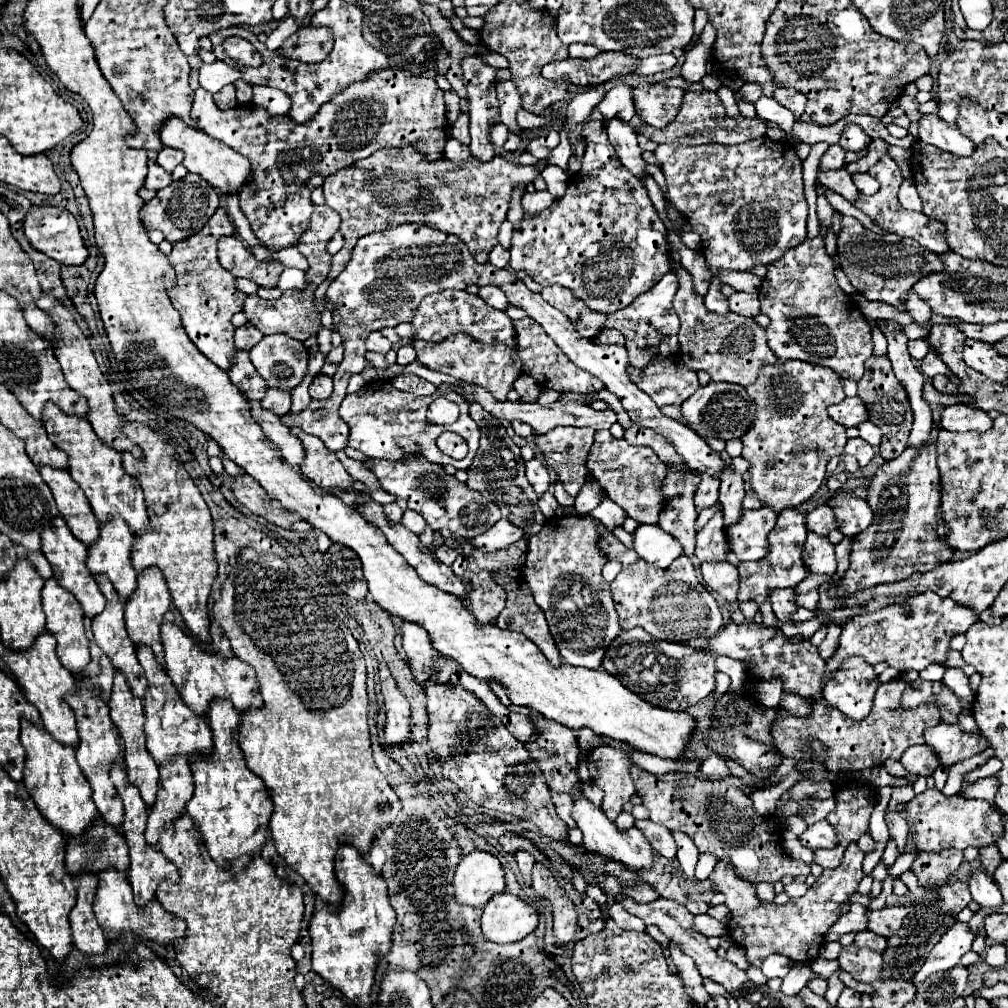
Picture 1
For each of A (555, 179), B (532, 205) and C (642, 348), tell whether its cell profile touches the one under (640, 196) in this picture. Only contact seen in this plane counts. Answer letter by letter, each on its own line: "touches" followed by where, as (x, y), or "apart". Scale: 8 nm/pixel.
A: touches (565, 190)
B: touches (541, 210)
C: touches (641, 294)

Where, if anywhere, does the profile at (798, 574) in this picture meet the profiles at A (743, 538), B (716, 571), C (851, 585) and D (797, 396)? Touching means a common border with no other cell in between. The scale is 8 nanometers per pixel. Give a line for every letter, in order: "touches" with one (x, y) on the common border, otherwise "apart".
A: touches (767, 543)
B: touches (739, 583)
C: apart
D: touches (786, 508)

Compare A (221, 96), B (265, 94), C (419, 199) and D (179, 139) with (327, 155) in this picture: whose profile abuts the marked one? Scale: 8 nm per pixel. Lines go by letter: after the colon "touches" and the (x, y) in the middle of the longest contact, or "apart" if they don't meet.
A: touches (219, 108)
B: touches (267, 110)
C: touches (381, 148)
D: touches (232, 150)

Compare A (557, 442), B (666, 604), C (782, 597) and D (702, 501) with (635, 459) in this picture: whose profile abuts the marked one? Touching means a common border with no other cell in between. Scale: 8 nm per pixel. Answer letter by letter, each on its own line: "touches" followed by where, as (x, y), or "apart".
A: touches (588, 453)
B: apart
C: apart
D: apart

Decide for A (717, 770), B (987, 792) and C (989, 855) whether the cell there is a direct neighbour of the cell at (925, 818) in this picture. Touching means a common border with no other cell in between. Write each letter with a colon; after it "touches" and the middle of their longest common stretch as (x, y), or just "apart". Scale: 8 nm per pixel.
A: apart
B: touches (979, 799)
C: touches (987, 846)

